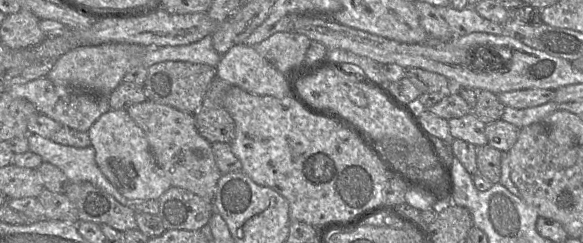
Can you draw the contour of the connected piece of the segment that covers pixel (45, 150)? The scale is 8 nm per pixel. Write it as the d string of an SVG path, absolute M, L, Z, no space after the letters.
M28 134L29 151L39 155L43 162L51 163L61 169L71 183L90 182L115 198L120 204L133 207L103 175L95 161L92 145L74 148L55 143L36 134Z

